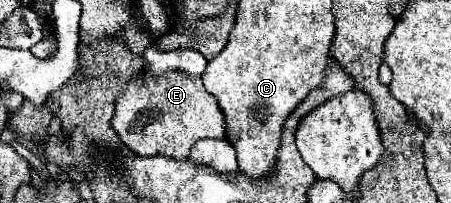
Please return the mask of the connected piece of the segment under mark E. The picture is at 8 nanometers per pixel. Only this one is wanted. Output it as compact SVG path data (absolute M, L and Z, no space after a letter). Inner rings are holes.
M143 70L139 76L129 80L125 90L119 94L111 126L123 144L137 156L187 160L189 150L197 140L225 138L226 122L215 96L205 92L201 76L173 70L155 76L151 70Z

